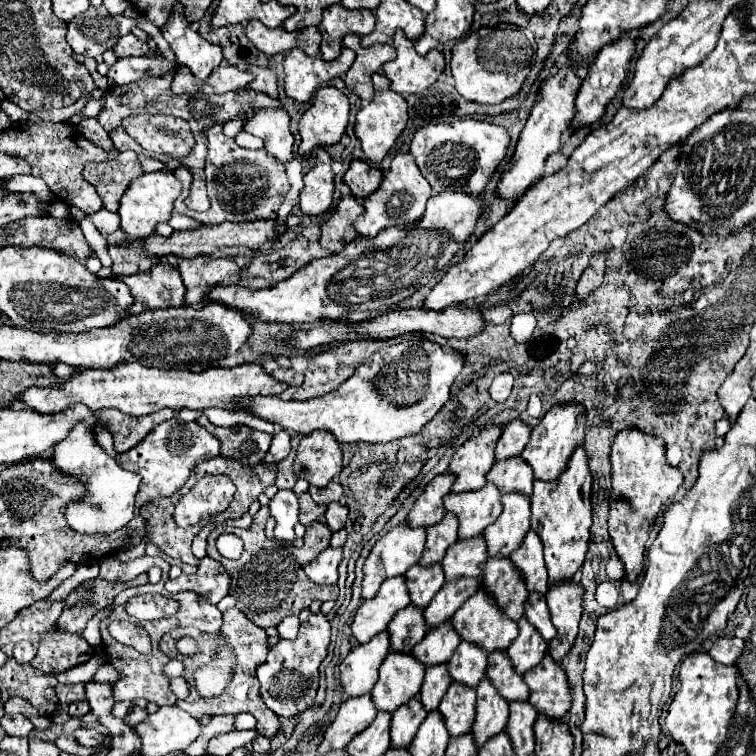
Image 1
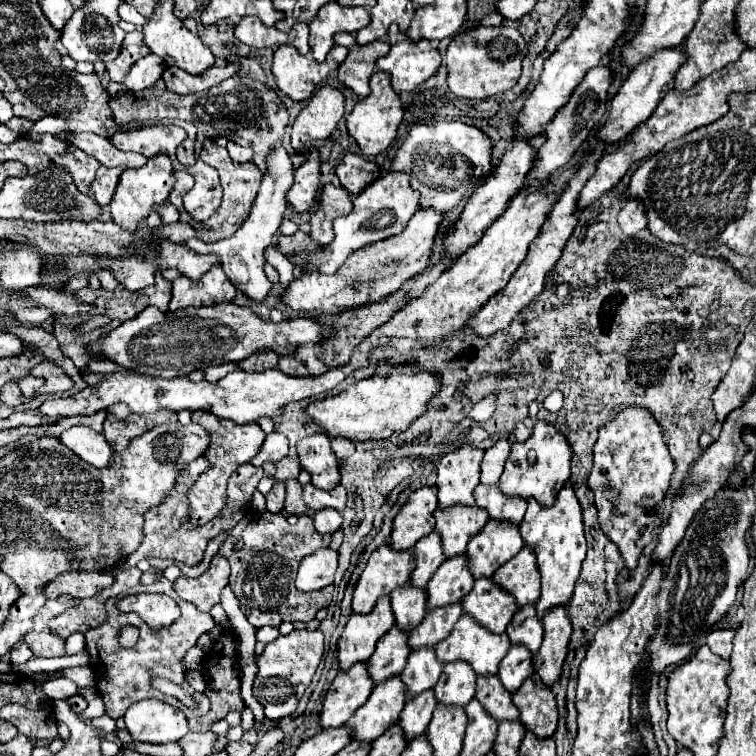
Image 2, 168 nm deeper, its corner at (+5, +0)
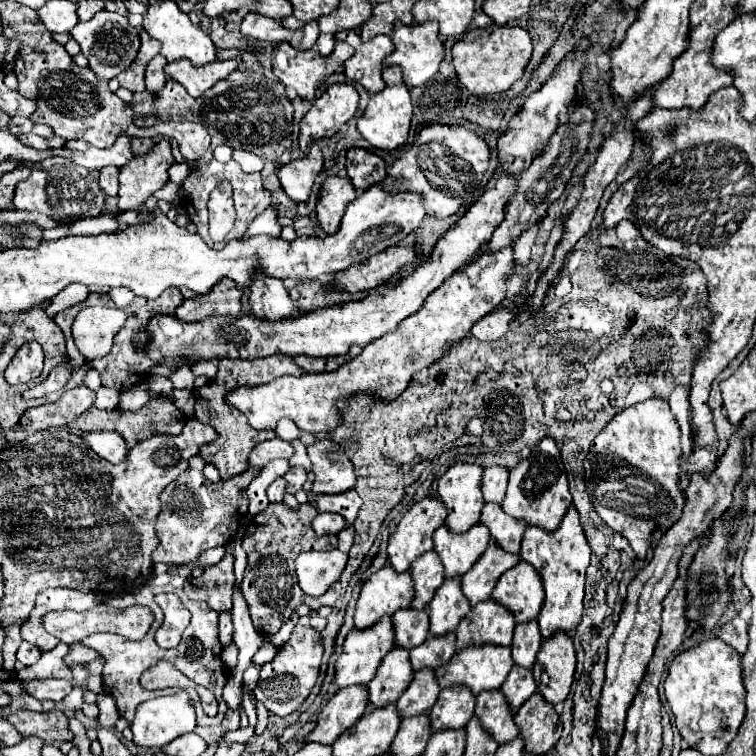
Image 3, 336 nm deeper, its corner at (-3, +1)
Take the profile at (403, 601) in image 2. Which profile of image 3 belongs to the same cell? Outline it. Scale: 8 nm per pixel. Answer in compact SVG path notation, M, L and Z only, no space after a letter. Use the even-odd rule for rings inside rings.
M396 611L394 623L394 647L414 649L428 639L428 613L426 611Z

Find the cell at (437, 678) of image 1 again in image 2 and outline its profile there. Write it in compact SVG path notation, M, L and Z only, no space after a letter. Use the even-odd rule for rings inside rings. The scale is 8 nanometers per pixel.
M434 688L426 690L426 692L420 692L420 694L414 694L406 702L406 706L400 714L400 726L402 726L408 740L422 734L422 732L426 732L434 708L436 708Z

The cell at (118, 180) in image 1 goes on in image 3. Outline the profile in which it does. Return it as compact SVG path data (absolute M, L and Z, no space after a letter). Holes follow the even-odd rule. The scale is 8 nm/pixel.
M112 165L104 167L104 169L100 171L98 183L100 183L100 187L102 187L102 191L104 191L106 195L116 197L116 193L118 193L118 167L112 167Z

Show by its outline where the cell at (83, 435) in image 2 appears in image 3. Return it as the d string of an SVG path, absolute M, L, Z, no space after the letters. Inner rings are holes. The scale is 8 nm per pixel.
M114 431L86 433L84 439L92 451L96 451L102 459L106 459L110 463L122 463L126 459L126 453L128 453L126 441Z

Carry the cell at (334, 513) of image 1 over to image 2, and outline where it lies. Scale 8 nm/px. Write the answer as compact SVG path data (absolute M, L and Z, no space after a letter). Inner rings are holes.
M324 508L314 514L314 526L320 534L332 534L342 526L342 514L334 508Z

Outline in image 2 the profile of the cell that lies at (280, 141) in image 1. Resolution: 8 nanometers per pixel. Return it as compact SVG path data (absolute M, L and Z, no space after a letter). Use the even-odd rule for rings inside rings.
M276 144L270 152L270 156L266 158L266 172L262 176L262 184L258 190L258 196L252 204L250 216L246 218L246 222L242 224L242 228L238 228L238 232L234 232L234 236L224 238L224 240L216 240L212 244L206 244L198 238L190 238L186 240L186 246L196 252L196 254L216 254L224 266L226 276L238 286L238 290L260 302L264 300L264 296L268 294L272 282L266 278L264 274L264 250L270 246L272 236L278 232L280 222L284 220L284 212L288 208L288 200L286 200L286 190L290 188L290 184L294 184L294 166L292 160L288 156L288 152L284 150L282 144Z

